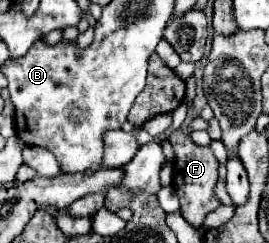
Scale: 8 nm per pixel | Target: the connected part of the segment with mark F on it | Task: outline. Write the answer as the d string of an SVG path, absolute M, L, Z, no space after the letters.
M181 129L173 131L169 137L173 151L175 151L175 175L173 175L173 185L175 185L175 193L181 199L181 215L187 223L201 227L203 219L207 213L215 211L217 207L221 207L221 201L215 195L215 185L217 185L217 167L219 161L215 159L213 151L209 147L197 145L189 133L185 133Z

